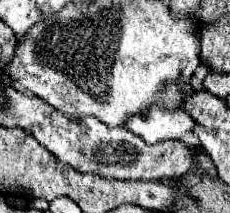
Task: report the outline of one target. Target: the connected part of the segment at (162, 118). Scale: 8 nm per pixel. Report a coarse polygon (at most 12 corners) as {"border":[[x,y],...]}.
{"border":[[149,109],[127,129],[147,143],[181,139],[197,121],[185,111]]}

